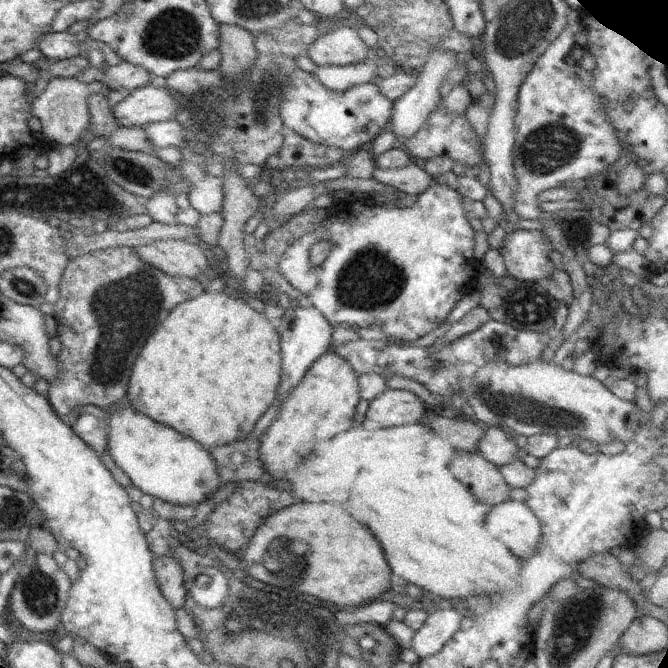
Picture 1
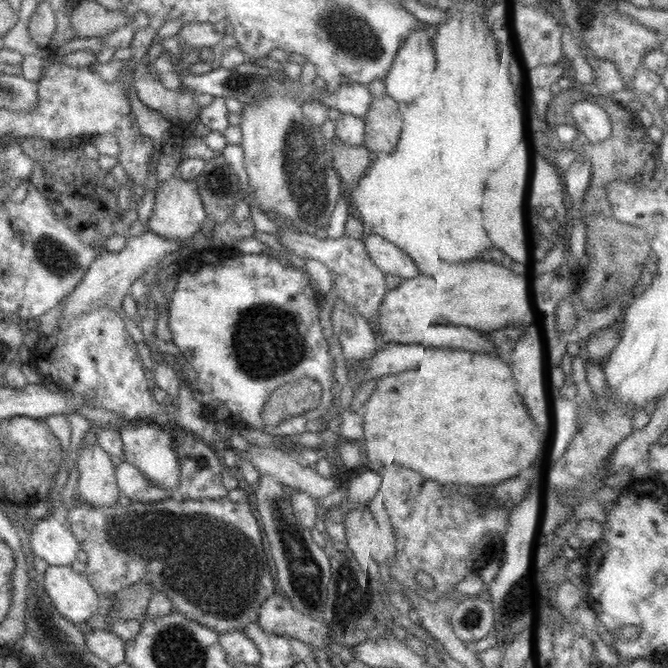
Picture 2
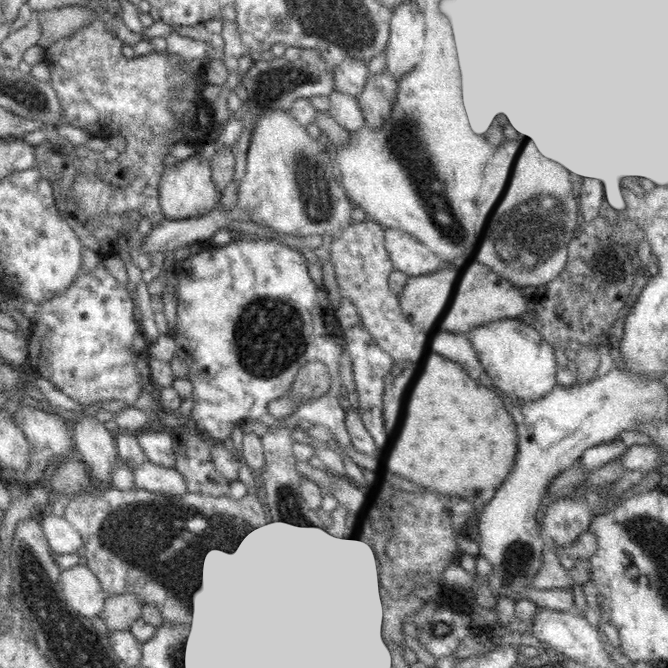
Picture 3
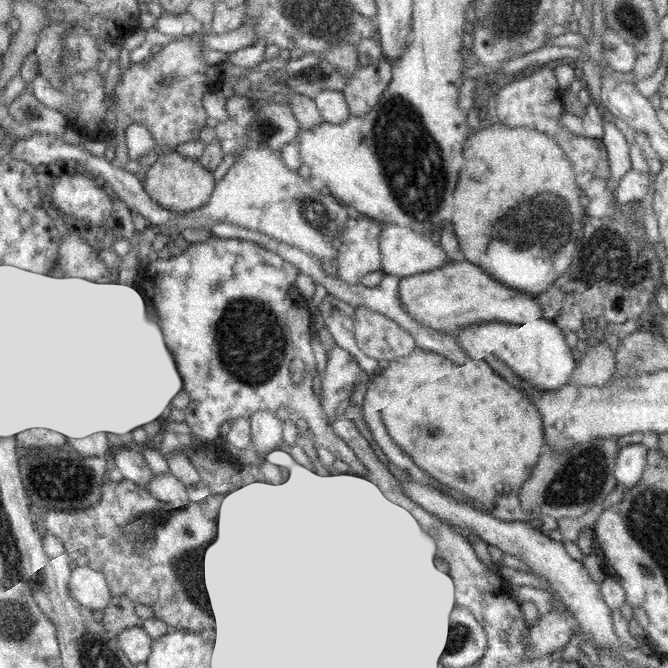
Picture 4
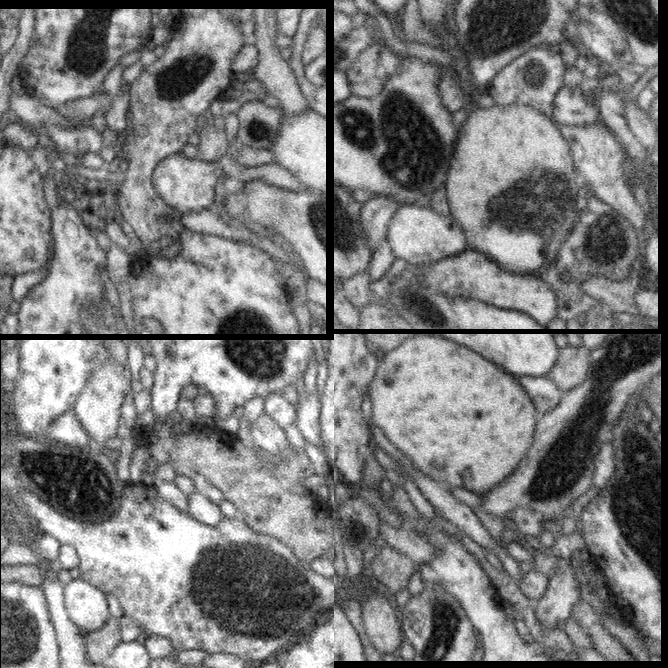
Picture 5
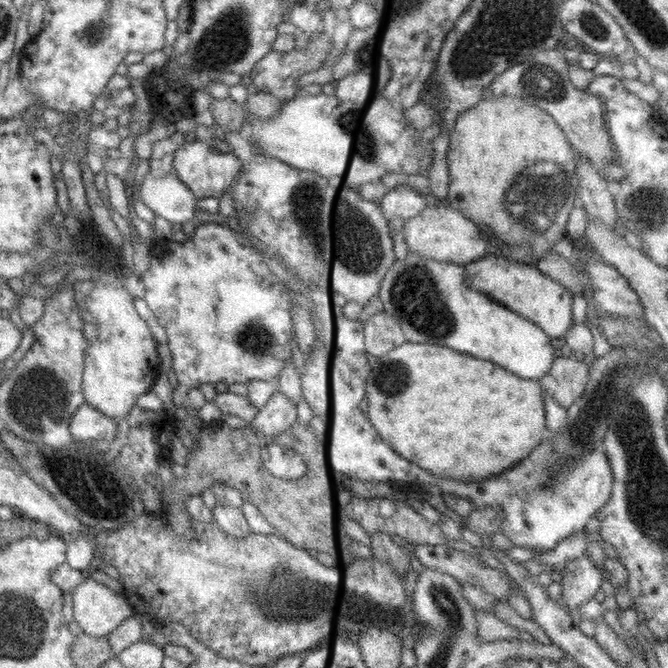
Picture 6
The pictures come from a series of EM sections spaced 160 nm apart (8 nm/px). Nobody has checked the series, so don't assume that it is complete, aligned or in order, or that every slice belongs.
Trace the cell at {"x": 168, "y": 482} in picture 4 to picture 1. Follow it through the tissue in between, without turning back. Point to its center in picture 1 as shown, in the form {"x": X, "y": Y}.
{"x": 339, "y": 78}

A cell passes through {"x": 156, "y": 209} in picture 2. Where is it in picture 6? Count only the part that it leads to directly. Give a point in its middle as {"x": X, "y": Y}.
{"x": 207, "y": 174}

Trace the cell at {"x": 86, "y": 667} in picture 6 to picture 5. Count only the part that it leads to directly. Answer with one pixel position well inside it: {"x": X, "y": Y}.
{"x": 100, "y": 643}

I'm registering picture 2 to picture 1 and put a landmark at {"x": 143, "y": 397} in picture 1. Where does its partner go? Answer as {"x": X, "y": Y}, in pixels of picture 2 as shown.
{"x": 508, "y": 452}

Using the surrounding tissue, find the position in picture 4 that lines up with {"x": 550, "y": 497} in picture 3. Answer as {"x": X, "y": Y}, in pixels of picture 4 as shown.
{"x": 566, "y": 495}

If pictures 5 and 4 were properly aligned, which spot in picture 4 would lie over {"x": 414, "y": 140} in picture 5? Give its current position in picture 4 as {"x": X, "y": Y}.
{"x": 415, "y": 151}

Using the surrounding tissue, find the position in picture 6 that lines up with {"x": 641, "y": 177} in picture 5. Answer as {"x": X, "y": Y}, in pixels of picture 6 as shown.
{"x": 647, "y": 183}

